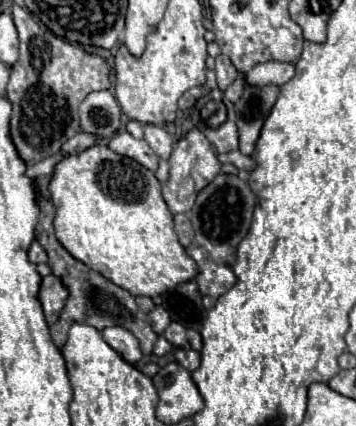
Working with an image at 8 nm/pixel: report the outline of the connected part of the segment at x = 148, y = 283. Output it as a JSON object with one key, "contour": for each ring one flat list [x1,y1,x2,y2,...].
{"contour":[[94,144,76,156,64,156,48,184,56,208,58,242,90,270,100,272,132,296,156,296,198,274,174,232,172,212,162,198,154,172,142,164]]}

